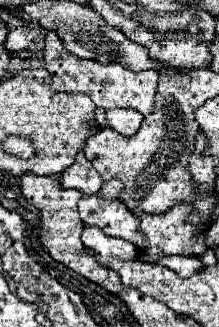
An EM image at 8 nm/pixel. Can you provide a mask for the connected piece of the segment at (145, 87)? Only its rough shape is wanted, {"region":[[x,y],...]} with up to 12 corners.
{"region":[[56,32],[44,62],[56,92],[98,108],[154,110],[158,74],[80,60]]}

